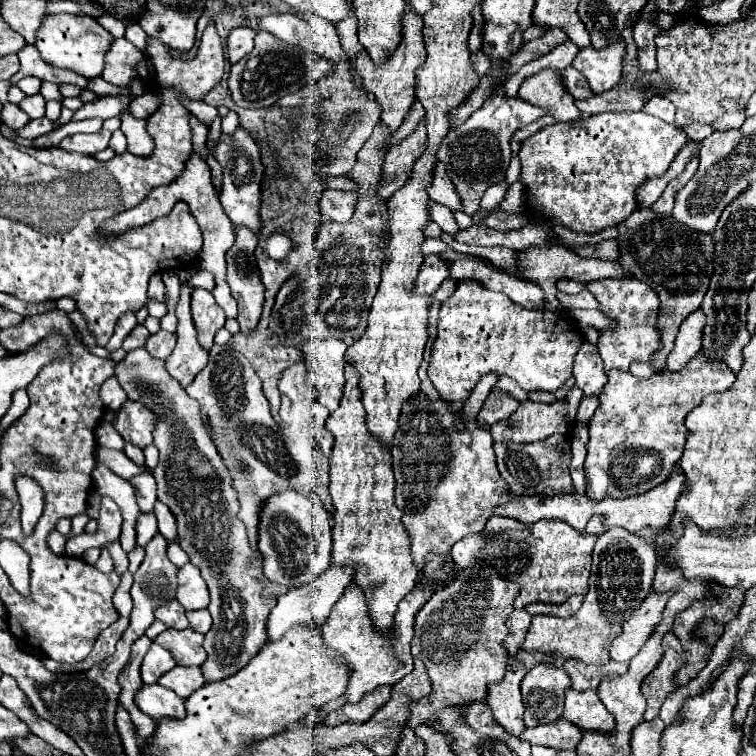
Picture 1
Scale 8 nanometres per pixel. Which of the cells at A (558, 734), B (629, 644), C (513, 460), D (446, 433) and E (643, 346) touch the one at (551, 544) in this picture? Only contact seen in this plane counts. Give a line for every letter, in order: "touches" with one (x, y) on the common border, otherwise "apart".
A: apart
B: apart
C: apart
D: touches (556, 520)
E: apart

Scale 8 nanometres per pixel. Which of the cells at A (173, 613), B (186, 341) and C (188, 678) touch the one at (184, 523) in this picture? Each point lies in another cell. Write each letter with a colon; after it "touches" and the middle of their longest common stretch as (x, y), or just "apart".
A: apart
B: touches (173, 376)
C: touches (202, 674)

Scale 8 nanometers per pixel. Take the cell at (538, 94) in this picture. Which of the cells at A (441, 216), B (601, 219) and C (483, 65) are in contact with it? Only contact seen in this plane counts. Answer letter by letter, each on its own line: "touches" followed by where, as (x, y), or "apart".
A: apart
B: touches (571, 120)
C: apart

